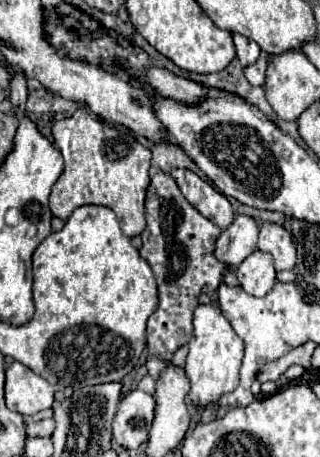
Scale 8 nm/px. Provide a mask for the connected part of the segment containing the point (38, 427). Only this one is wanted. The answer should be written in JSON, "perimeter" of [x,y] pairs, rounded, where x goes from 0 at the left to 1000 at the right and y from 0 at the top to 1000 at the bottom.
{"perimeter":[[[125,919],[125,923],[88,923],[88,954],[163,954],[169,945],[169,919]]]}

